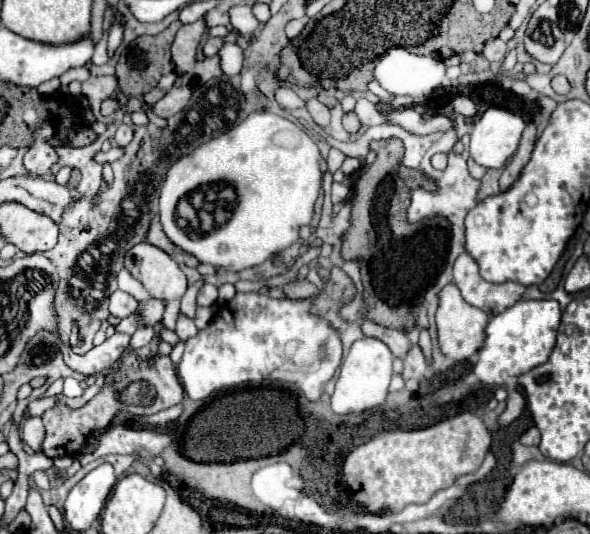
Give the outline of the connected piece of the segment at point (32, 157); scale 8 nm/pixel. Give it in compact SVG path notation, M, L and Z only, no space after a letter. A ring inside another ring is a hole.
M41 124L41 128L35 134L35 144L25 154L25 166L33 176L47 176L51 166L57 160L55 148L47 144L47 140L55 134L51 124Z

